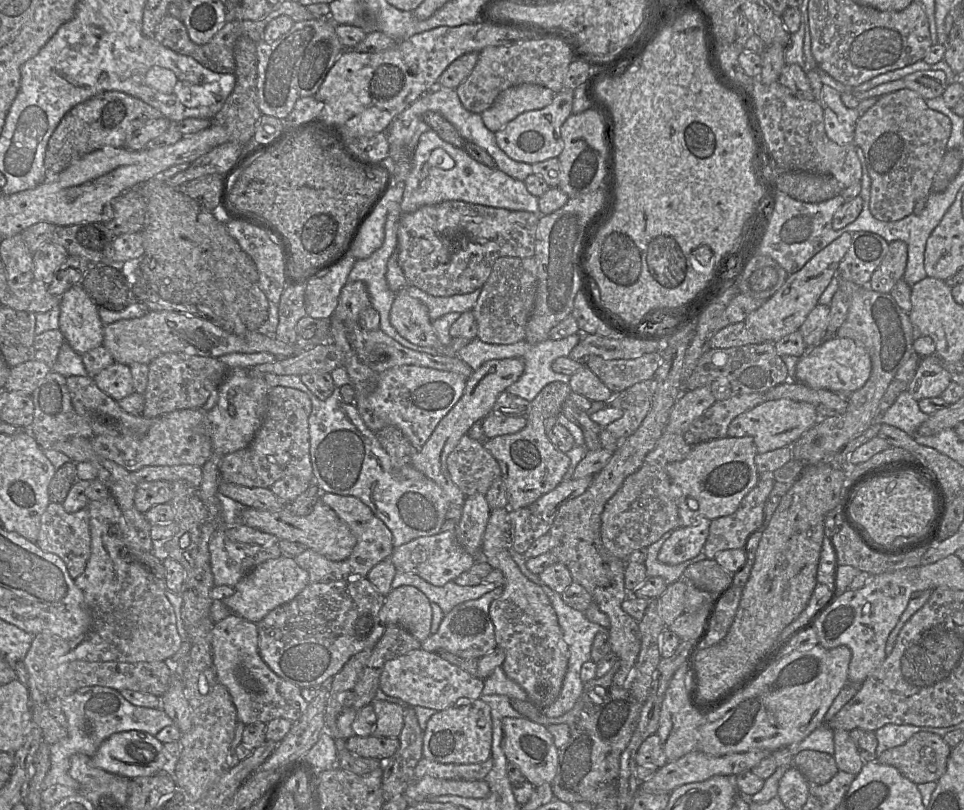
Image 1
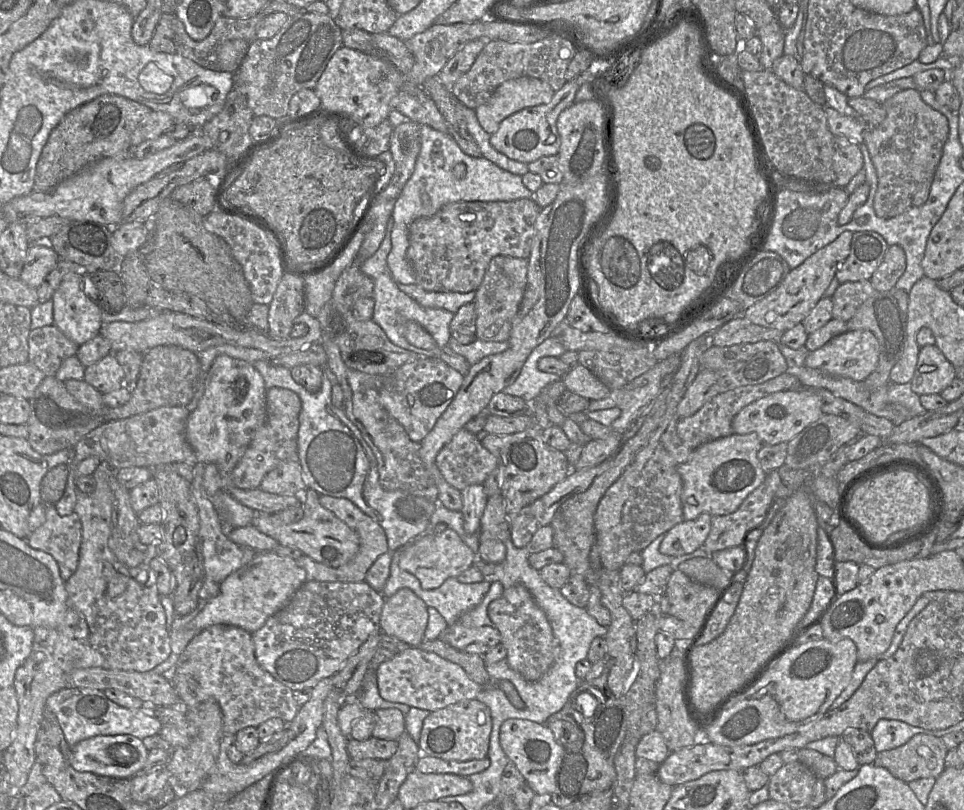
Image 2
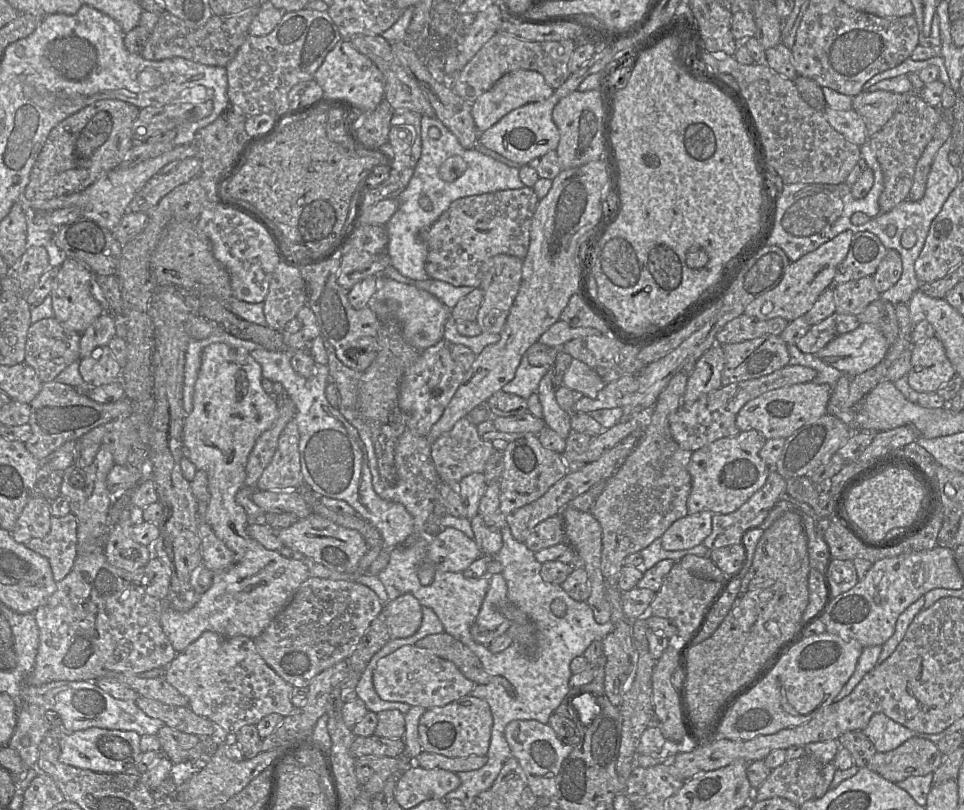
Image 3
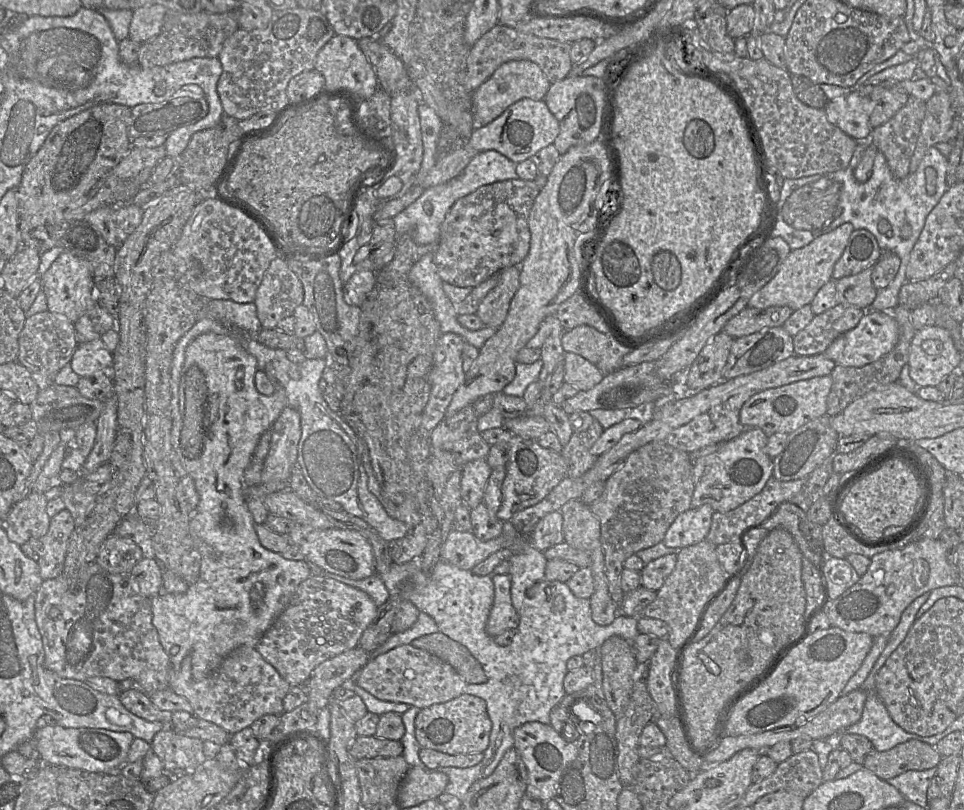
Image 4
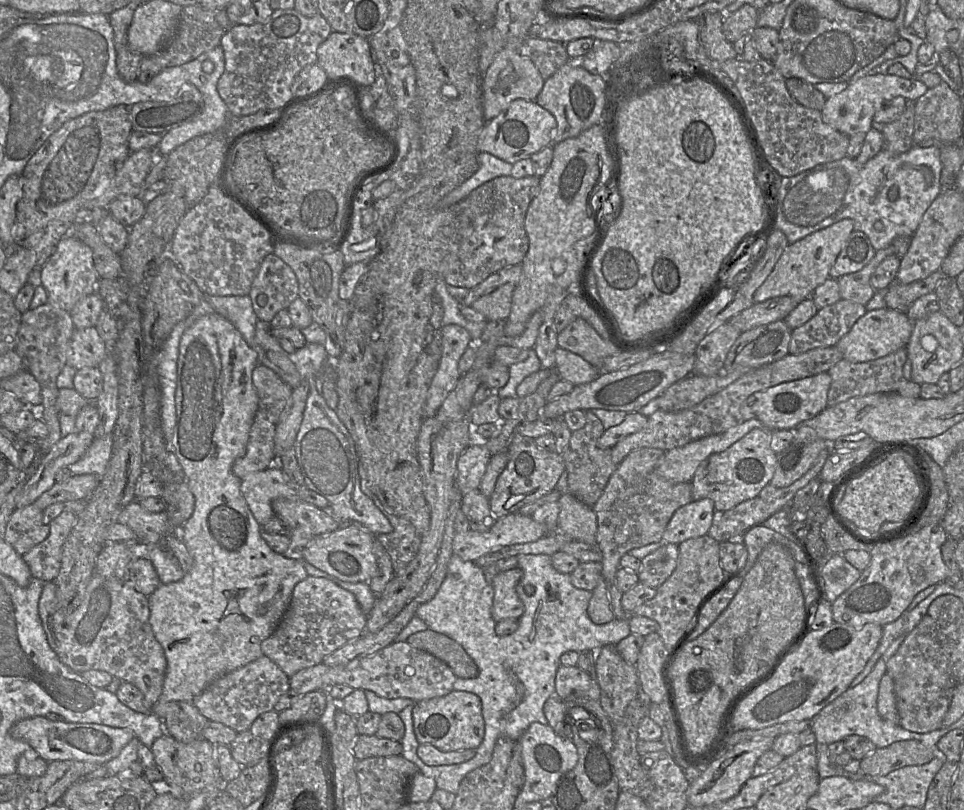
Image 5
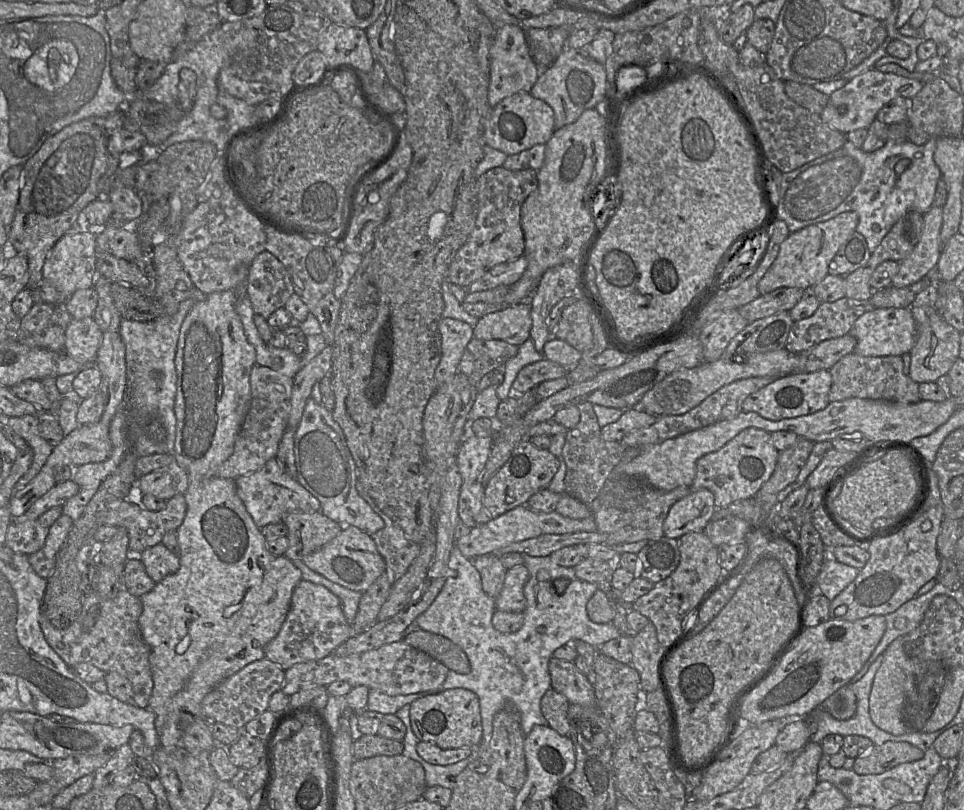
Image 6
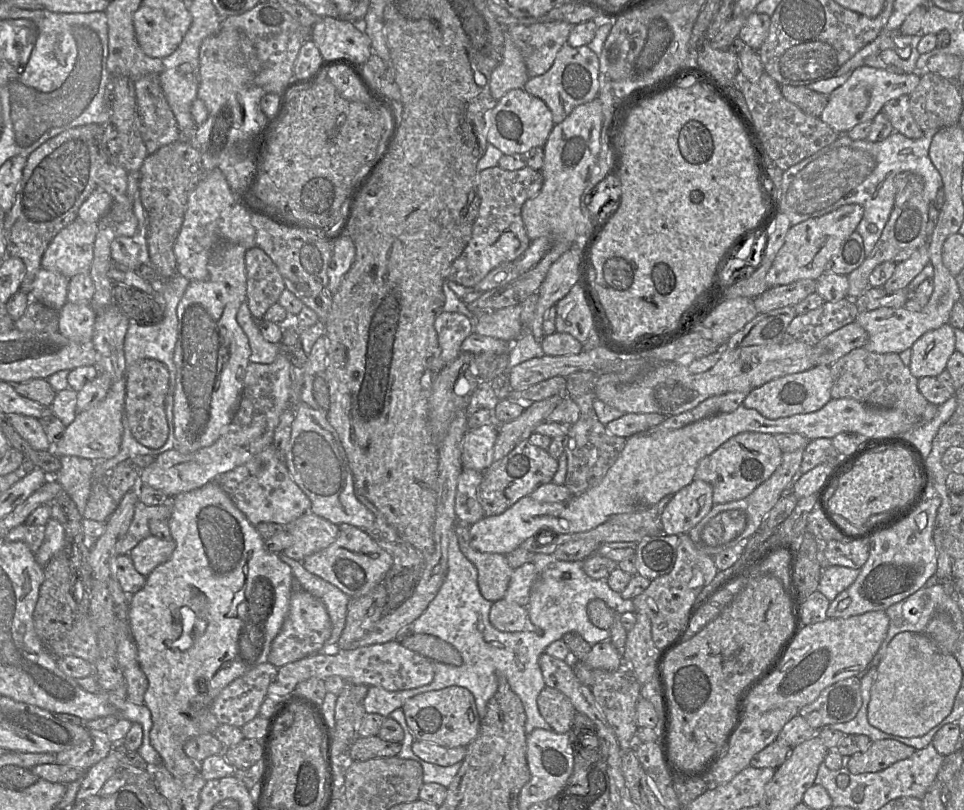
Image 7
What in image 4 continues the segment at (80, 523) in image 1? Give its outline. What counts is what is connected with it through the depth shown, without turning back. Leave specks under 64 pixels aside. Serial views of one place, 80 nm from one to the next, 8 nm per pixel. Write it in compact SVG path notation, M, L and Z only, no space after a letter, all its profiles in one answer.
M65 509L51 518L49 530L44 537L30 539L21 546L22 552L38 564L43 580L62 574L68 541L75 528L73 516Z

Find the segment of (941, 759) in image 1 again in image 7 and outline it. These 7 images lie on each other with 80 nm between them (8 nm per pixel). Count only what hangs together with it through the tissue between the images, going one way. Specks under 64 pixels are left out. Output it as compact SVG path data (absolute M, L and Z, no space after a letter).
M876 740L865 751L850 756L847 768L853 774L878 772L909 758L915 751L915 748L897 740Z

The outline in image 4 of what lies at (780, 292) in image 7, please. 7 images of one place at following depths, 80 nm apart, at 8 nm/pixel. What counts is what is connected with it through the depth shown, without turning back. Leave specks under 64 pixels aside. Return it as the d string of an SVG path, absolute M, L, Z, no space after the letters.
M772 306L765 309L746 307L739 314L731 318L722 331L736 339L763 329L783 327L793 312L787 306Z

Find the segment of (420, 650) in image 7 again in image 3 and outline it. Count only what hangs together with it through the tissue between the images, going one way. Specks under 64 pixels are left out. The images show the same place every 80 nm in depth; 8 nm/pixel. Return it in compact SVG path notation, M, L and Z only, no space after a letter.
M446 632L428 635L418 640L415 646L454 663L461 673L475 684L499 684L507 692L513 692L513 686L506 678L488 674L480 659L466 645Z

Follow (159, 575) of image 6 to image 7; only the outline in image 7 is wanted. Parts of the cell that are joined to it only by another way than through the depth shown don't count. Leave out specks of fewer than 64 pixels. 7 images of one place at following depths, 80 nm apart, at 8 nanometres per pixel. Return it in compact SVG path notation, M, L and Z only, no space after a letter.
M150 535L141 540L128 555L137 572L147 577L158 565L171 558L174 549L173 539L163 540Z

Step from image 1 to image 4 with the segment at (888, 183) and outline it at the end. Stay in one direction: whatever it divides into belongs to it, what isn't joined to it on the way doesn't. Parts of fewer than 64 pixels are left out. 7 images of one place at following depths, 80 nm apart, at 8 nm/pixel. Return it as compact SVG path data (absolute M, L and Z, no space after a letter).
M909 96L905 106L894 117L871 132L868 142L883 153L896 179L904 179L910 174L910 163L925 112L926 102Z

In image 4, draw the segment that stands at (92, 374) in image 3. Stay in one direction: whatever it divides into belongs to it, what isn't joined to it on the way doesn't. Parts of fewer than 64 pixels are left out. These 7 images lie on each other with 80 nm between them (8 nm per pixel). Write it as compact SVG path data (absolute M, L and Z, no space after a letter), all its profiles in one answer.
M96 339L78 344L69 364L79 377L88 377L97 371L111 370L113 358L103 341Z

